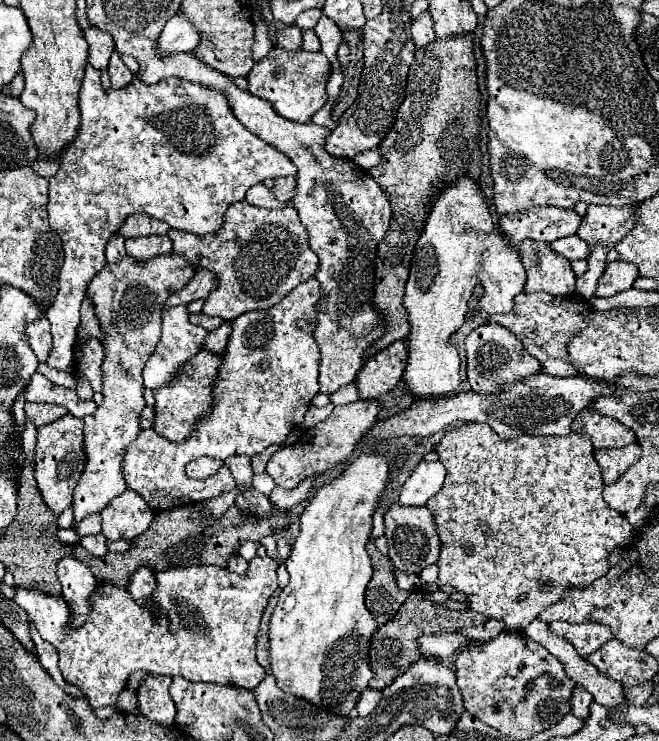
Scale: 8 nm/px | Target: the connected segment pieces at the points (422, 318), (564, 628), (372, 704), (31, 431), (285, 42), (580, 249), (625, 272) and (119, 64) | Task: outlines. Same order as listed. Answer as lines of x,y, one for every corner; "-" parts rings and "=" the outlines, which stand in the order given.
462,178
456,186
448,186
440,200
434,202
432,214
416,244
410,278
406,282
404,308
408,312
408,366
402,382
408,392
418,398
444,398
460,388
460,356
450,336
464,324
468,300
476,282
482,282
484,296
480,306
492,314
506,314
512,310
512,300
522,292
526,272
522,268
518,250
508,246
508,240
494,232
492,216
482,196
482,190
470,178
=
552,622
548,628
552,634
566,638
582,658
596,652
604,642
612,638
610,628
600,622
582,622
582,624
=
364,690
364,694
360,696
360,702
358,702
358,706
356,706
356,710
358,710
358,716
368,716
376,706
378,706
378,702
382,700
382,694
380,692
376,692
376,690
=
26,420
26,426
22,430
22,450
28,458
34,460
34,448
36,448
36,426
32,426
28,420
=
296,26
280,28
280,30
276,30
276,40
278,40
278,46
280,46
280,48
298,50
298,48
300,48
300,42
302,42
300,28
296,28
=
576,234
574,236
566,236
560,240
554,240
548,244
556,254
568,258
568,260
580,260
580,258
588,258
590,250
588,244
584,244
=
622,260
610,262
610,264
606,264
606,270
602,272
602,276
598,280
598,288
596,288
594,296
608,298
618,292
624,292
624,290
632,288
636,278
638,278
638,270
634,264
622,262
=
118,52
112,54
108,72
110,72
110,82
112,82
112,88
114,88
114,90
124,88
124,86
128,86
128,84
134,80
134,74
132,74
132,72
128,70
128,66
122,62
122,58
120,58

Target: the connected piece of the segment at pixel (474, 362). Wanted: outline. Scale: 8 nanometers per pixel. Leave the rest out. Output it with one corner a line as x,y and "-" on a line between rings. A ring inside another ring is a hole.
484,324
472,330
466,338
466,376
476,392
488,392
494,390
496,386
516,382
520,378
538,374
542,370
540,362
526,352
522,342
504,326
500,324

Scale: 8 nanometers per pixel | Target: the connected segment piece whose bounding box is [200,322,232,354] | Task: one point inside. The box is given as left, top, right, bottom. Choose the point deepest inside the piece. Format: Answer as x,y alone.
215,341

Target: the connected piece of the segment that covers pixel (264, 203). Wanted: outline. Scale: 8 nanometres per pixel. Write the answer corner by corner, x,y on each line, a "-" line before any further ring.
256,184
252,186
252,190
248,190
246,194
246,202
250,202
252,206
260,206
260,208
285,208
287,203
278,202
272,190
266,188
264,184

